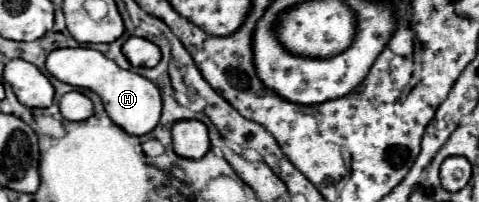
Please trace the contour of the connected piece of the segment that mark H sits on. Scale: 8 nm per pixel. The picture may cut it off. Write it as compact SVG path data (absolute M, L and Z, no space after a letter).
M84 47L56 49L48 55L46 69L62 83L68 83L68 85L80 87L80 89L90 89L90 91L98 93L104 101L108 117L130 135L138 135L138 137L146 135L160 121L162 99L160 99L158 87L152 81L148 81L148 79L144 79L132 71L120 69L112 59L104 57L100 51L84 49Z

